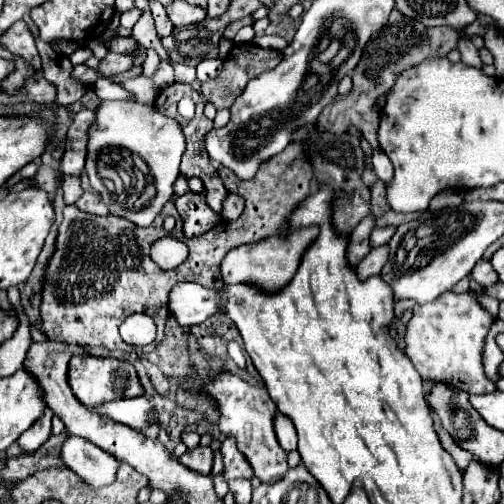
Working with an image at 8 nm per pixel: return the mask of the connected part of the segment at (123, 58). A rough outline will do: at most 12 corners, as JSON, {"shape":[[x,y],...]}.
{"shape":[[114,53],[100,63],[100,73],[116,75],[134,65],[134,55]]}

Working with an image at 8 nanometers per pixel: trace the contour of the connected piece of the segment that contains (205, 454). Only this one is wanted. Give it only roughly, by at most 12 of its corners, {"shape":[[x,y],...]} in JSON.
{"shape":[[198,445],[180,463],[198,473],[212,473],[212,449]]}

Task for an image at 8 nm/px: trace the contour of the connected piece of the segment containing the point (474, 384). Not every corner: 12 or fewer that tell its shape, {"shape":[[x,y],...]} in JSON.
{"shape":[[478,291],[414,307],[404,341],[424,381],[478,395],[494,317]]}

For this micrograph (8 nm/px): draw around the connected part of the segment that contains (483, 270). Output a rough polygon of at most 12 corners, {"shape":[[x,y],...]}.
{"shape":[[480,261],[470,277],[480,287],[498,283],[490,261]]}

